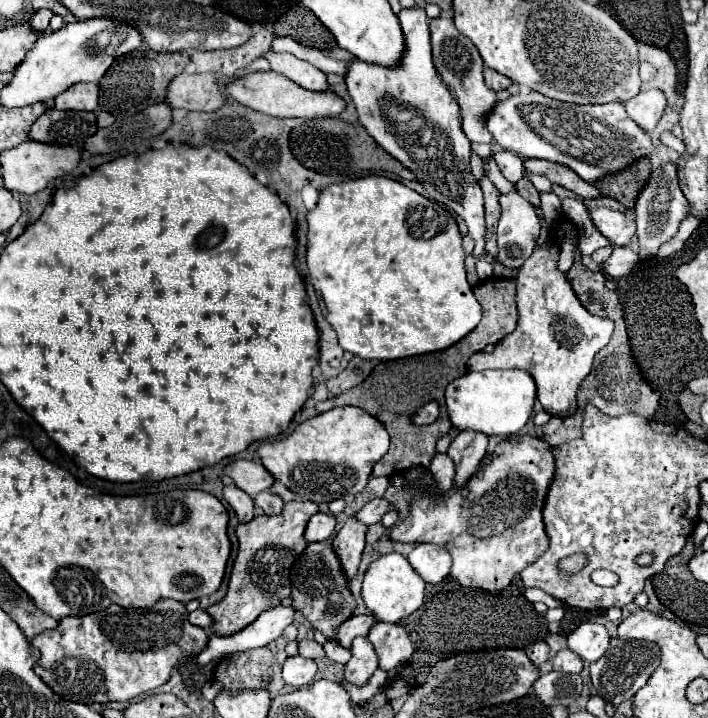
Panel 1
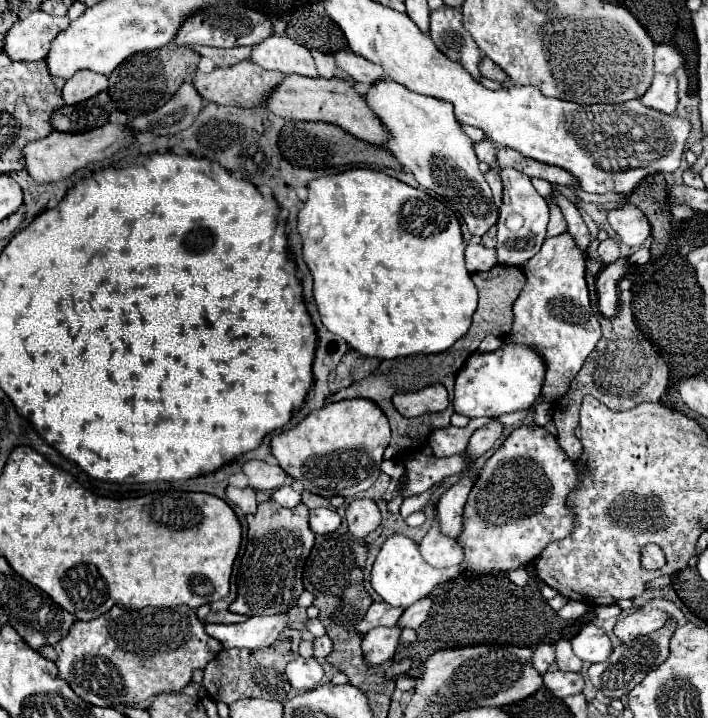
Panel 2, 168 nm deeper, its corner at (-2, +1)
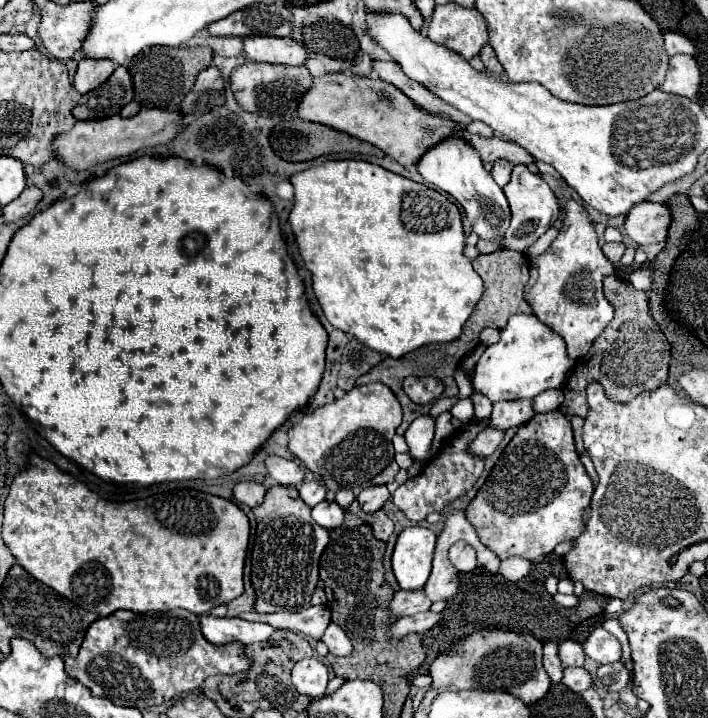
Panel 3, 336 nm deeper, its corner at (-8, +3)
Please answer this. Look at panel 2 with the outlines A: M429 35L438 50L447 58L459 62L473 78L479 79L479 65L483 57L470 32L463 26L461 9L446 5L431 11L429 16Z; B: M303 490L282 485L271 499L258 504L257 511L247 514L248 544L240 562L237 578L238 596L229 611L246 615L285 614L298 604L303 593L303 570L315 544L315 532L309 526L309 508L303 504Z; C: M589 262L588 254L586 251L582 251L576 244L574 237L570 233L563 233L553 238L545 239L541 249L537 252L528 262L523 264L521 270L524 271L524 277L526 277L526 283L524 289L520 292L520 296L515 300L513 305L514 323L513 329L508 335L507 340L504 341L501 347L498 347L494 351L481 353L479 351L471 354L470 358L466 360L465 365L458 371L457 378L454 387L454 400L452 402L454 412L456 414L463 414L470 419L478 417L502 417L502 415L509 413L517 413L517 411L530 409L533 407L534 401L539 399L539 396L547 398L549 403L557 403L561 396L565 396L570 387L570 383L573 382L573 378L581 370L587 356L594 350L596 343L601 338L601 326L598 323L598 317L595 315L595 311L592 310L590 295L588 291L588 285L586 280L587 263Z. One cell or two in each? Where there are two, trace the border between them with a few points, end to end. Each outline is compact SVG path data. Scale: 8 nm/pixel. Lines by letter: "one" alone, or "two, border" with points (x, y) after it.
A: one
B: two, border (271, 499), (285, 507), (293, 507), (302, 503)
C: two, border (507, 341), (531, 345), (542, 355), (546, 369), (541, 385), (541, 394)

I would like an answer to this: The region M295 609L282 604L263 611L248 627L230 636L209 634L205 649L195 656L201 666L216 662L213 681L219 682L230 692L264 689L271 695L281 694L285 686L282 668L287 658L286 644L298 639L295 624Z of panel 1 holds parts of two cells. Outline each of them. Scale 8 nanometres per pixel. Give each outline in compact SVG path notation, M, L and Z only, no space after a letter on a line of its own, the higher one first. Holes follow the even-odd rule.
M280 604L263 611L248 627L230 636L220 637L210 633L208 644L195 659L201 666L208 666L224 656L265 647L295 623L294 612L292 606Z
M293 623L282 632L280 638L271 641L265 647L241 651L219 658L215 664L213 681L219 682L223 689L230 692L264 689L271 695L281 694L282 688L285 686L284 678L282 677L282 668L287 658L285 647L286 644L297 639L297 628L296 624Z

